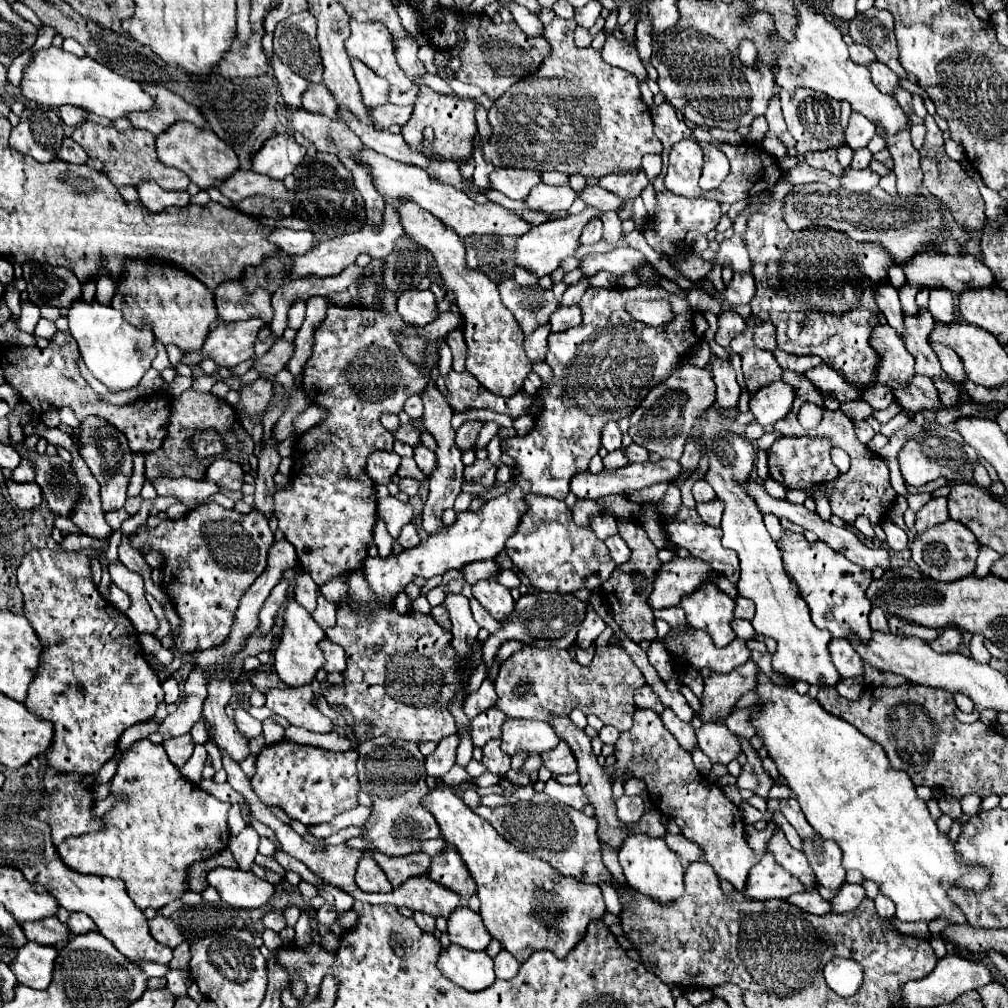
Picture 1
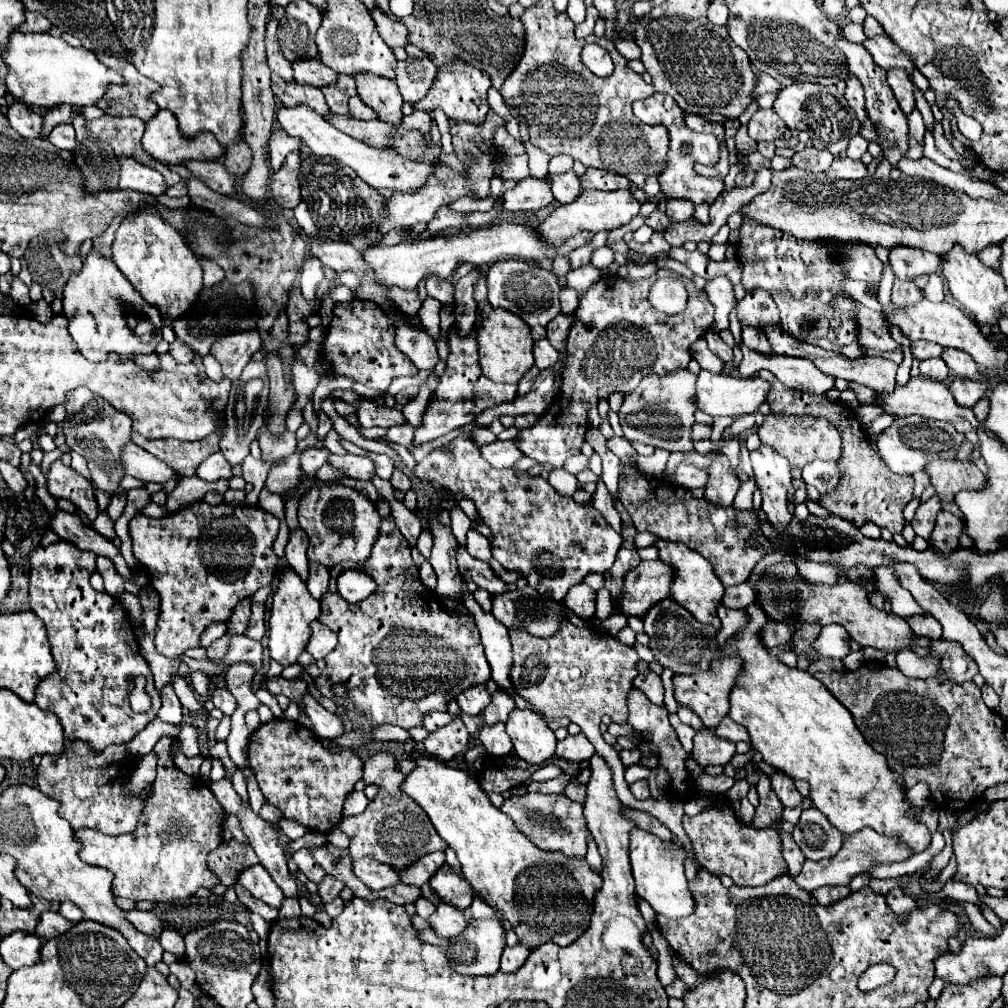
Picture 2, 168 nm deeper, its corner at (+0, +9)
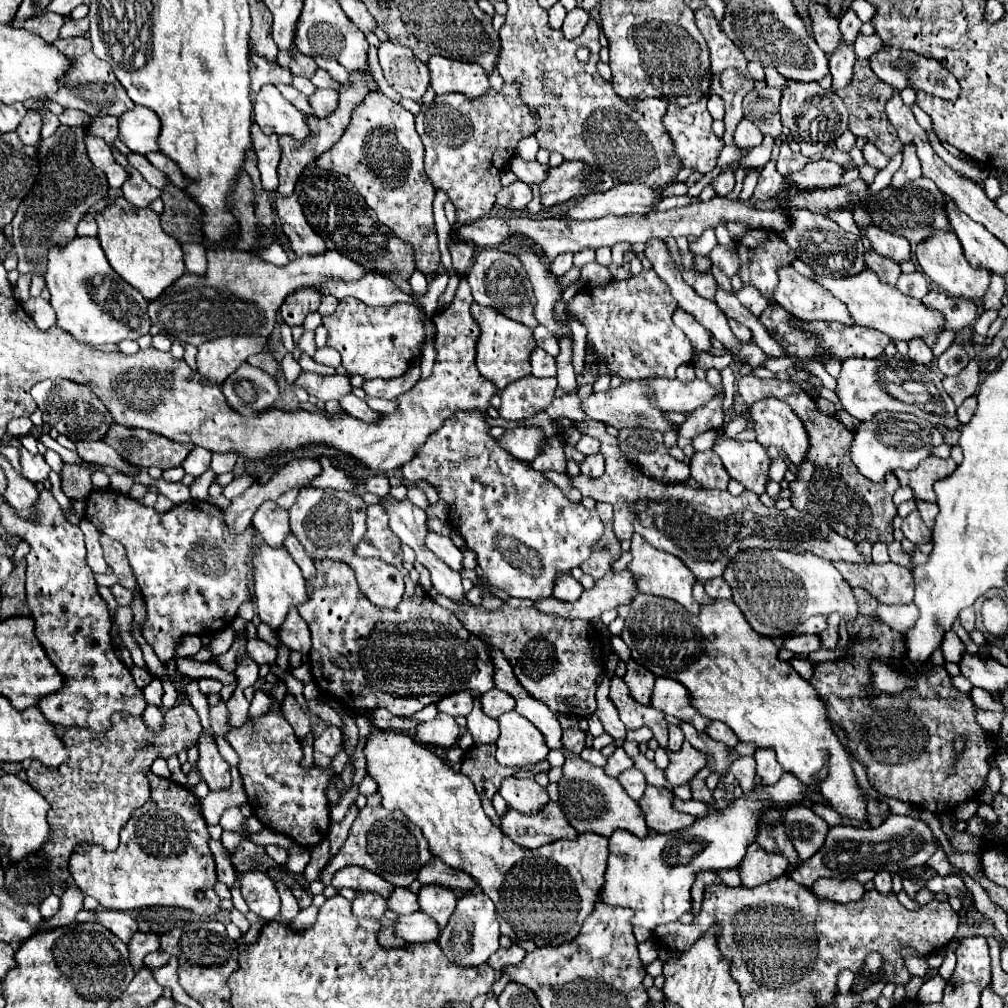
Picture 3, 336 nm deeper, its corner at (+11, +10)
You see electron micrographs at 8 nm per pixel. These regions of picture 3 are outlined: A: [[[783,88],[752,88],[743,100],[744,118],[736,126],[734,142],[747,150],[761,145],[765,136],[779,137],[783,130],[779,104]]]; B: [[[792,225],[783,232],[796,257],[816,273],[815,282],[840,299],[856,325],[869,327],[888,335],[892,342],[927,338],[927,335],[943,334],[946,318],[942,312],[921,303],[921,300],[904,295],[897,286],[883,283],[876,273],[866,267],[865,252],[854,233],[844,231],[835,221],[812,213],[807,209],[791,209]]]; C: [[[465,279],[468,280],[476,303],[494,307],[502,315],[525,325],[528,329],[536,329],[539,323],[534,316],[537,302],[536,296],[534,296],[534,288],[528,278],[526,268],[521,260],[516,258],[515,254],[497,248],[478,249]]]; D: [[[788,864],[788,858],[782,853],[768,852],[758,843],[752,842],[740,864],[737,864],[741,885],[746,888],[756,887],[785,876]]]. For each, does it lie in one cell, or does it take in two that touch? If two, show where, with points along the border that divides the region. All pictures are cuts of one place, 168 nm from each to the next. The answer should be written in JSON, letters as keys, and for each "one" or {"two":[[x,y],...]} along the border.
{"A":{"two":[[744,118],[748,118],[764,136]]},"B":{"two":[[867,268],[864,268],[857,274],[847,276],[816,274]]},"C":"one","D":"one"}

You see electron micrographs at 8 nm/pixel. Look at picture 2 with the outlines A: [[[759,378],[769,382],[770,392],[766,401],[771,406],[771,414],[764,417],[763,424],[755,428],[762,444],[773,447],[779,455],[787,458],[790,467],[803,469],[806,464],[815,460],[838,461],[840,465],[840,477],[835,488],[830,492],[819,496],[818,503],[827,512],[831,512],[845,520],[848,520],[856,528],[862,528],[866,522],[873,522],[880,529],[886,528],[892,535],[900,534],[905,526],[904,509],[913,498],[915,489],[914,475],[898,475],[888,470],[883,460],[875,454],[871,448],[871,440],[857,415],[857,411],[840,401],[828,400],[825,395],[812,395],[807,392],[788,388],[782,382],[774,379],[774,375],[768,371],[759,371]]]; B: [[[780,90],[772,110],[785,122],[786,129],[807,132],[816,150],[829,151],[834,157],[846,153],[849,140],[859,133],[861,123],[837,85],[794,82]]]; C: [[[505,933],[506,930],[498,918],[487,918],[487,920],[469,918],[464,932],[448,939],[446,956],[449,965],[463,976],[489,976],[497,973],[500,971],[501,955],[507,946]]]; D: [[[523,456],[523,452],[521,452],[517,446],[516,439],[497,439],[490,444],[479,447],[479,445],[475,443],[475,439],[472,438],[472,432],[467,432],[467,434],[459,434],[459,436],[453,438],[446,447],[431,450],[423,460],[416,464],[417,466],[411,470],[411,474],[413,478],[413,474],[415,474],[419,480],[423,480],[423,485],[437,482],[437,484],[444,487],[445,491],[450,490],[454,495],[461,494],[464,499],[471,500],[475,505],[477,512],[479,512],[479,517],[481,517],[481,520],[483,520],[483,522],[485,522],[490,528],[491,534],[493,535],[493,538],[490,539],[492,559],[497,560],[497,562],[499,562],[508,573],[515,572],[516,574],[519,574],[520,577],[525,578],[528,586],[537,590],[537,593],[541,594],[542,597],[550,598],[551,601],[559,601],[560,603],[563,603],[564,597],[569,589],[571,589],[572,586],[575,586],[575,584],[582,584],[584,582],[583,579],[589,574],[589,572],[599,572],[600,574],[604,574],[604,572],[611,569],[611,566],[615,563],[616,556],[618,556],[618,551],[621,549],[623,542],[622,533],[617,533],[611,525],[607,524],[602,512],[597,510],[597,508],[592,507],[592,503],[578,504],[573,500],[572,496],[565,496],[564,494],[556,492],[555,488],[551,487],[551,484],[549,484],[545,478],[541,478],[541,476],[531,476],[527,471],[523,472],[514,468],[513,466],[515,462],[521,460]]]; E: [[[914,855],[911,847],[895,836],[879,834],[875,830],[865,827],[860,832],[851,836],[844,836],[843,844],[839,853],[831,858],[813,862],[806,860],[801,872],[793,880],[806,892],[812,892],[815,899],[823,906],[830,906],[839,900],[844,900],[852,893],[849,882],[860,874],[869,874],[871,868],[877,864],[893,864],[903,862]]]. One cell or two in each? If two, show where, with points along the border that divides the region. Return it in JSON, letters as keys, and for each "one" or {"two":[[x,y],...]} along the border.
{"A":{"two":[[772,414],[807,414],[824,417],[837,430],[840,436],[840,456],[838,461]]},"B":"one","C":"one","D":{"two":[[480,447],[480,453],[493,467],[512,467]]},"E":{"two":[[848,885],[829,884],[817,887],[812,892]]}}

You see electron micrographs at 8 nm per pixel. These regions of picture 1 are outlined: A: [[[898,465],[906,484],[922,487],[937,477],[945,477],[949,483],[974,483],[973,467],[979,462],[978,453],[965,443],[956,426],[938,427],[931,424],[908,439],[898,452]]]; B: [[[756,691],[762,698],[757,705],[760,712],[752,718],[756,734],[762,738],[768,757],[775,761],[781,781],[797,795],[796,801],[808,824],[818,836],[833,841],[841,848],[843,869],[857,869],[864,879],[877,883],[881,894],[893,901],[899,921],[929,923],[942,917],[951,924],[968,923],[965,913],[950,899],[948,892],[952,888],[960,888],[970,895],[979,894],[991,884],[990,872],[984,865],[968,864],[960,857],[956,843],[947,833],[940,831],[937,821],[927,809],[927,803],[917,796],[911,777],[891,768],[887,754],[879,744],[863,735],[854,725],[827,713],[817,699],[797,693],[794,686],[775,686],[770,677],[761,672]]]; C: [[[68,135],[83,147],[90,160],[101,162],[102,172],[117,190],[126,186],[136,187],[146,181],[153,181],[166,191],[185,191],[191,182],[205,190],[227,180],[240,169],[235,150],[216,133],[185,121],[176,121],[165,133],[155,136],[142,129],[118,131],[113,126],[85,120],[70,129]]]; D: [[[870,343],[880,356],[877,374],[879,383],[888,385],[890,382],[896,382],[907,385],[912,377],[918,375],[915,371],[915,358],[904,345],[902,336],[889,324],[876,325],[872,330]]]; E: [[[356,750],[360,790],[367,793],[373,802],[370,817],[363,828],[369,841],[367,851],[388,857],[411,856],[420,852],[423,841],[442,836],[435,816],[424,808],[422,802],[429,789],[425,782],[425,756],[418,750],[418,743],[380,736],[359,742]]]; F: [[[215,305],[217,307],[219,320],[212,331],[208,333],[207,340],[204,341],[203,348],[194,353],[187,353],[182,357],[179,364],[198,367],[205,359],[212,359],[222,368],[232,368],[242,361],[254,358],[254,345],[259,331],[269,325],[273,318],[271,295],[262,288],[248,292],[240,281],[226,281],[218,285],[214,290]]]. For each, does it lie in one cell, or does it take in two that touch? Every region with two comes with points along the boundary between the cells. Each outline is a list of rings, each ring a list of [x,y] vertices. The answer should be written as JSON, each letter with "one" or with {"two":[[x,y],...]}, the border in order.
{"A":"one","B":"one","C":{"two":[[157,136],[155,152],[158,157],[165,164],[181,170],[191,181]]},"D":"one","E":"one","F":{"two":[[219,319],[237,321],[259,316],[268,322]]}}

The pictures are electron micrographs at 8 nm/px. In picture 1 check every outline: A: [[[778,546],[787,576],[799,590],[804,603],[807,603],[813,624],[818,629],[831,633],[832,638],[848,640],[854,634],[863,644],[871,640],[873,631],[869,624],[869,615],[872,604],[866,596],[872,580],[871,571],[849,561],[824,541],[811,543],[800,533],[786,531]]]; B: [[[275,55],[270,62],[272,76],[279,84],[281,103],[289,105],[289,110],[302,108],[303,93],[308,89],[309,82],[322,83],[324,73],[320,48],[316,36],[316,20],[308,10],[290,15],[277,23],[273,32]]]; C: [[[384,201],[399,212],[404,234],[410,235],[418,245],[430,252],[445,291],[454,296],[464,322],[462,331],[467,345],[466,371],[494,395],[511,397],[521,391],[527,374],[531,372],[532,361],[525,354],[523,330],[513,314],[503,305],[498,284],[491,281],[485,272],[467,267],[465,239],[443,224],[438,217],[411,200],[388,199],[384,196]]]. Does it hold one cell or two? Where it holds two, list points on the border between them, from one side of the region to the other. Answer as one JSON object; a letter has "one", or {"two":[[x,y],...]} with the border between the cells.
{"A":"one","B":{"two":[[275,53],[284,64],[308,82]]},"C":"one"}

